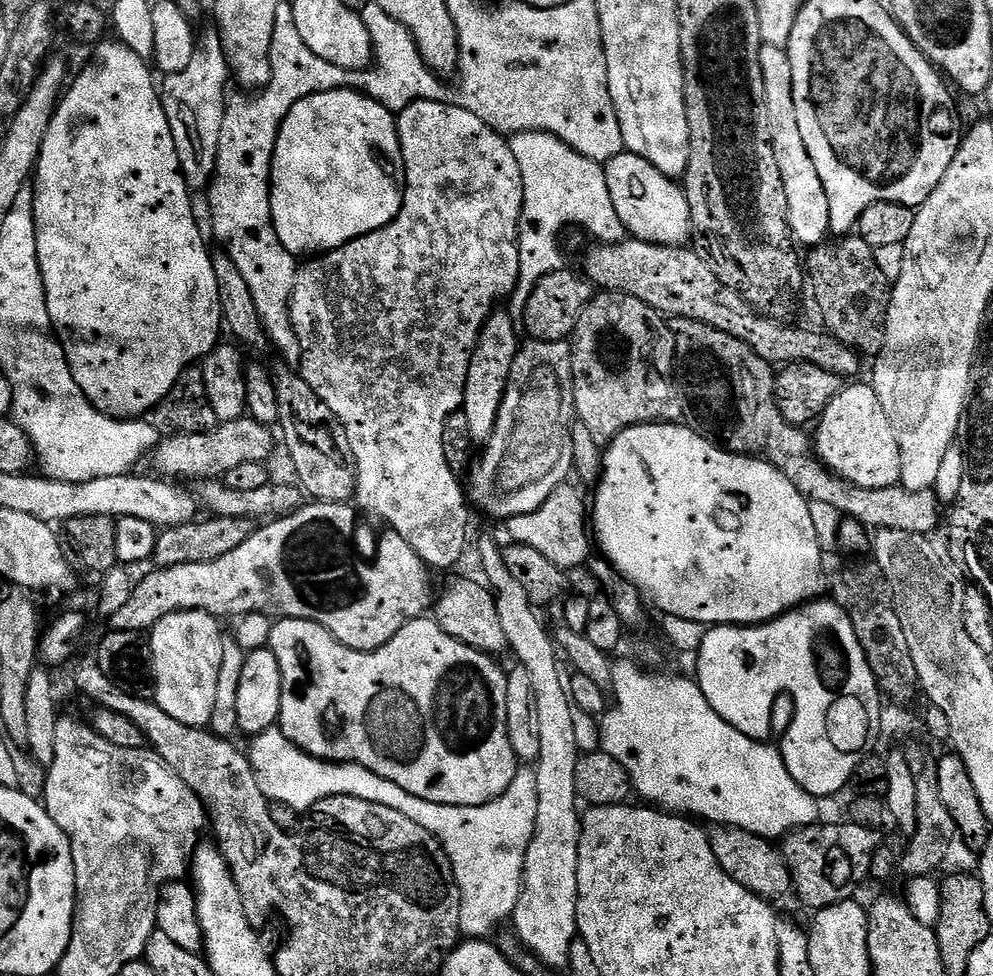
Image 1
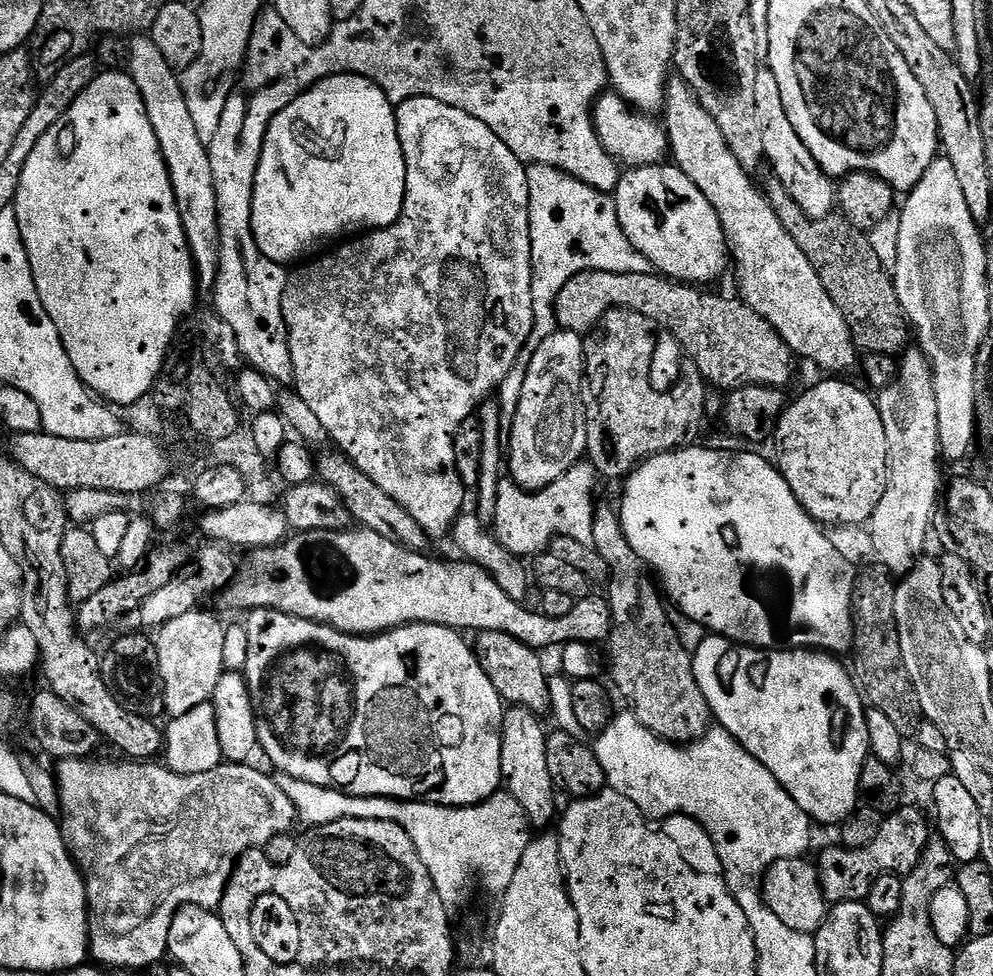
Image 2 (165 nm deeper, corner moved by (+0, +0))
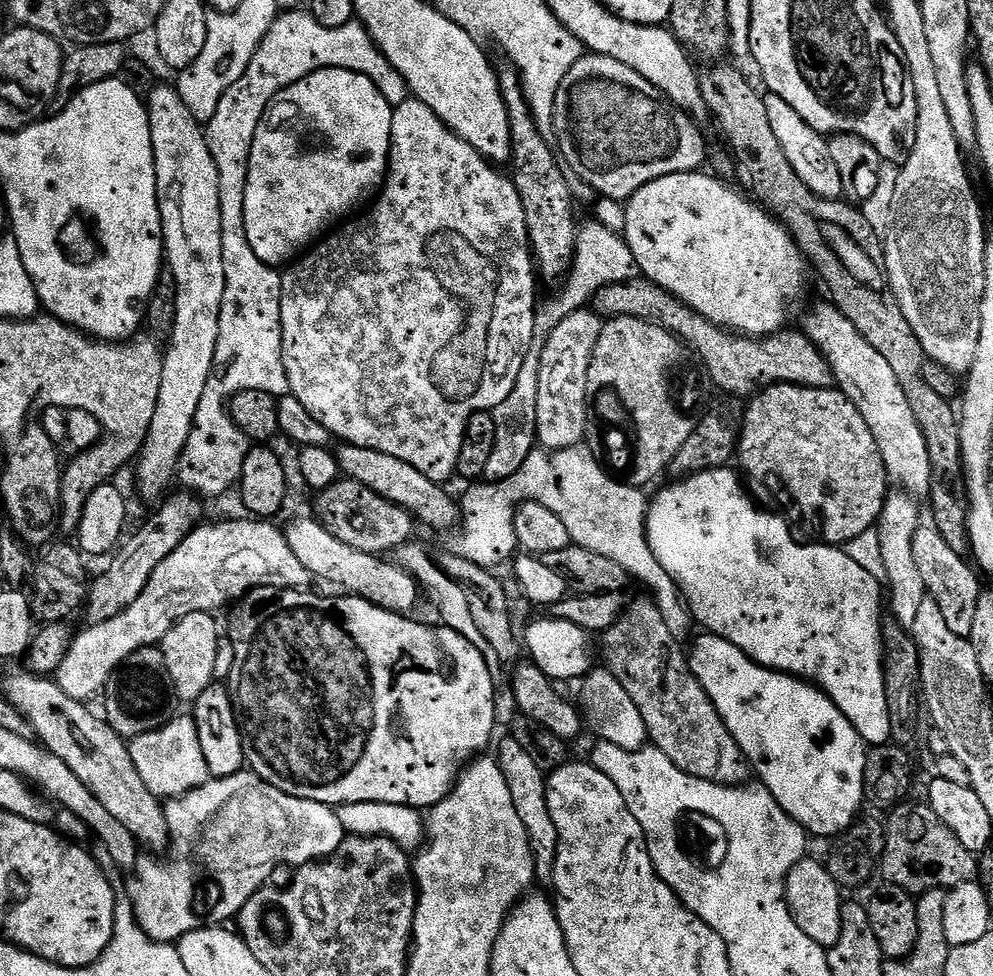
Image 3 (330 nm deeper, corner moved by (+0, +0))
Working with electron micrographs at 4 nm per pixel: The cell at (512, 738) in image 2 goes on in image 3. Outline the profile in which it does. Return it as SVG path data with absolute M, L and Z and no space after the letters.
M512 738L501 742L498 759L501 770L506 774L506 786L510 786L510 798L514 798L514 808L527 830L531 852L535 856L535 883L544 886L546 890L551 889L554 862L557 860L557 830L549 812L546 773L535 765L534 758L530 758Z

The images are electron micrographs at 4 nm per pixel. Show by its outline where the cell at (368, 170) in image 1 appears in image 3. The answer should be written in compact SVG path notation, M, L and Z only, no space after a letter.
M338 68L318 70L298 82L294 82L289 88L283 88L276 95L276 99L268 107L268 113L264 115L264 121L260 123L258 130L254 134L254 142L250 150L250 166L248 167L248 177L246 178L246 238L250 242L250 250L254 250L254 254L258 254L258 258L262 258L262 262L273 266L281 266L280 264L284 263L284 265L287 265L293 257L303 253L309 245L319 241L325 233L335 229L345 217L352 214L347 214L347 212L354 211L356 203L371 188L376 190L383 185L384 178L388 174L388 155L392 145L392 109L393 105L388 104L386 98L382 98L378 86L374 86L374 82L370 82L370 78L350 70Z

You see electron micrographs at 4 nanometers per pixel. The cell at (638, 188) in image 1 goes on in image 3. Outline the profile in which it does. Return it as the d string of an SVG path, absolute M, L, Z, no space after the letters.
M697 170L694 172L683 172L682 174L670 174L666 178L658 178L646 186L638 189L626 202L626 226L622 233L625 242L630 246L630 250L636 259L636 267L642 273L643 279L653 280L658 286L662 286L670 294L678 297L686 306L690 306L702 318L714 322L720 328L730 332L739 332L741 336L759 338L761 336L772 336L781 331L788 320L788 307L799 298L804 292L804 283L810 276L810 265L801 252L799 245L793 240L788 229L755 199L743 196L736 188L731 188L728 182L709 174L707 171Z

